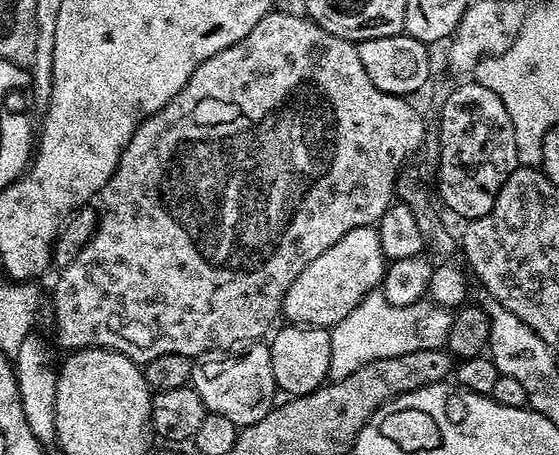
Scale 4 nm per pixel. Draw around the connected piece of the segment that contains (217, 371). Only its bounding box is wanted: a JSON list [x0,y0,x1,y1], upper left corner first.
[191,341,278,427]

